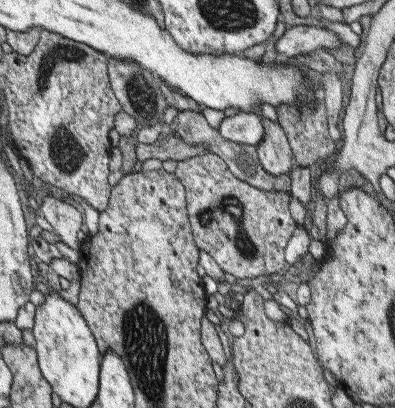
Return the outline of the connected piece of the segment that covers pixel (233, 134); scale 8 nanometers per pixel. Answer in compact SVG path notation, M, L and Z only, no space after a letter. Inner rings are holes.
M238 111L232 117L224 117L217 130L224 140L256 147L263 140L263 125L261 116Z

